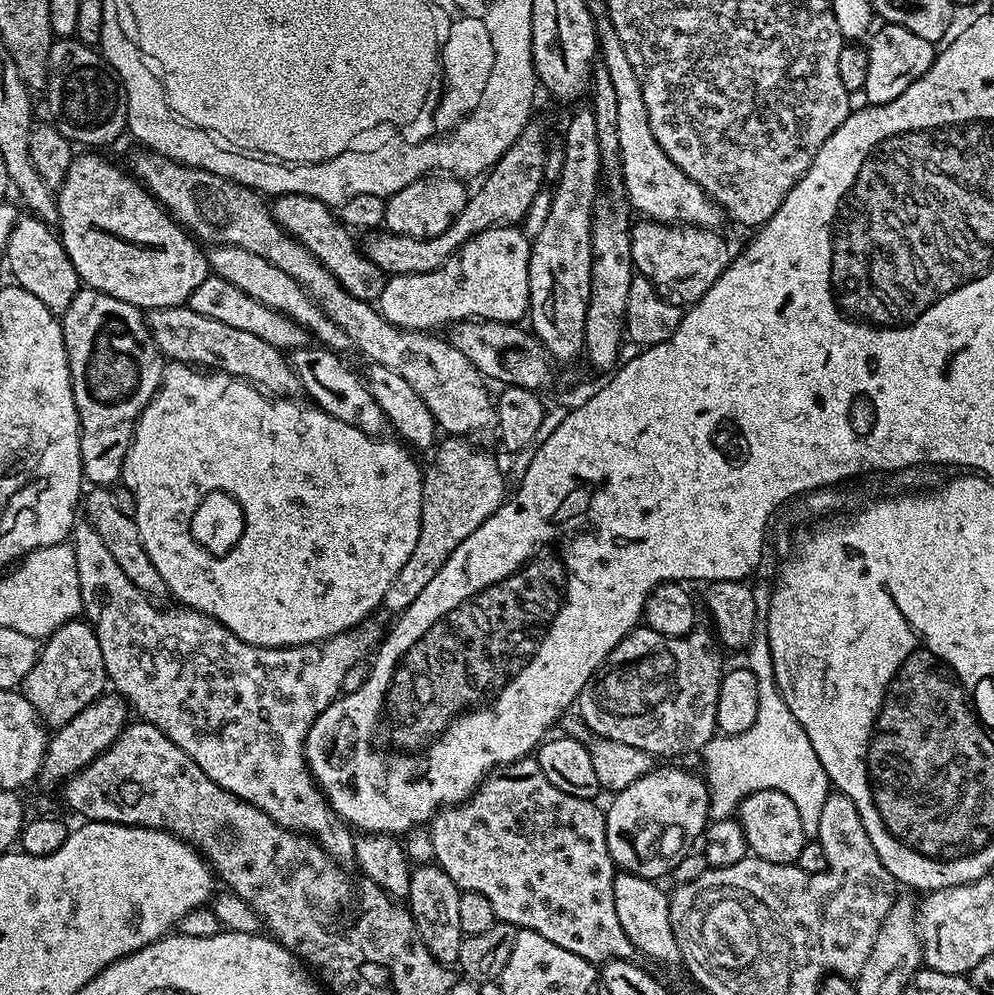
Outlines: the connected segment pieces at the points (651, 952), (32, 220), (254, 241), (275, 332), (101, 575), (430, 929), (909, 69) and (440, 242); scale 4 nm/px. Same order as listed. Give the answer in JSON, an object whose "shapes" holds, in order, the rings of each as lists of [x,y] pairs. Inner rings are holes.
{"shapes":[[[[617,871],[614,878],[614,910],[618,910],[618,922],[622,922],[622,930],[626,930],[626,938],[642,957],[649,956],[660,964],[681,963],[678,942],[674,938],[674,930],[670,926],[670,896],[660,889],[659,883],[635,876],[629,872]]],[[[24,214],[19,217],[10,231],[9,240],[2,247],[2,253],[8,259],[11,279],[22,290],[30,290],[30,294],[34,294],[34,298],[38,298],[42,306],[46,306],[51,312],[63,314],[79,294],[82,287],[80,275],[74,270],[66,254],[57,229],[44,220],[39,220],[37,216]]],[[[140,150],[140,153],[133,158],[132,164],[136,167],[135,179],[139,180],[148,192],[167,209],[172,219],[187,229],[197,241],[205,245],[208,243],[208,246],[225,244],[242,250],[250,250],[250,254],[258,254],[274,266],[278,266],[278,270],[286,270],[286,274],[290,274],[290,278],[294,278],[294,282],[298,282],[298,286],[306,290],[310,299],[315,300],[320,309],[347,334],[349,341],[353,345],[357,344],[369,356],[367,359],[371,363],[381,364],[387,366],[389,370],[395,370],[398,374],[402,374],[402,378],[406,378],[406,382],[410,382],[410,386],[414,386],[422,402],[430,406],[430,414],[436,419],[437,425],[443,431],[445,428],[449,437],[472,438],[475,432],[484,432],[487,428],[493,427],[496,418],[494,396],[493,393],[488,393],[487,386],[489,385],[485,377],[480,375],[480,371],[470,362],[470,358],[466,358],[466,354],[462,354],[462,350],[458,350],[447,339],[439,340],[436,337],[439,335],[429,332],[406,332],[396,328],[393,324],[388,324],[379,307],[373,306],[367,300],[354,298],[336,281],[334,274],[330,274],[330,270],[321,266],[318,257],[311,256],[303,244],[299,244],[280,227],[279,222],[272,216],[269,201],[261,193],[222,178],[218,174],[210,174],[204,168],[191,168],[180,164],[176,160],[166,158],[160,152]]],[[[209,274],[202,282],[202,286],[198,286],[194,294],[190,294],[187,307],[192,308],[194,314],[206,314],[206,318],[215,318],[218,322],[226,322],[226,326],[246,330],[247,333],[263,338],[266,342],[270,342],[270,346],[281,350],[305,347],[310,340],[309,333],[299,324],[283,316],[278,310],[258,302],[258,298],[250,298],[250,294],[238,290],[238,286],[226,282],[226,278],[215,274]]],[[[77,523],[70,543],[74,550],[74,562],[78,562],[83,611],[89,612],[87,615],[95,627],[111,687],[117,688],[113,689],[123,697],[129,709],[135,715],[137,712],[143,723],[158,726],[170,742],[182,746],[182,750],[186,750],[186,754],[202,766],[202,774],[206,774],[210,782],[218,782],[222,790],[248,804],[255,804],[257,808],[272,810],[277,804],[281,812],[279,815],[287,827],[315,838],[329,856],[341,856],[351,861],[354,856],[353,833],[324,799],[324,793],[304,757],[304,743],[318,714],[322,714],[322,710],[326,710],[341,695],[340,687],[342,678],[346,678],[346,670],[361,663],[364,655],[381,643],[382,628],[380,632],[379,626],[368,620],[318,644],[259,648],[242,642],[242,638],[226,630],[226,626],[193,608],[157,606],[146,593],[138,590],[138,586],[134,586],[134,582],[130,582],[130,578],[126,578],[122,566],[114,562],[110,550],[106,550],[106,542],[102,542],[92,524]]],[[[435,862],[421,863],[412,868],[406,904],[412,917],[416,919],[416,929],[426,950],[430,950],[430,954],[439,964],[455,965],[458,961],[460,943],[465,938],[462,925],[458,922],[460,893],[460,887],[453,882],[450,874],[446,874],[440,869],[439,864]]],[[[881,23],[879,27],[871,33],[866,44],[870,67],[866,73],[866,86],[862,96],[868,104],[894,102],[894,98],[898,98],[898,94],[902,94],[902,90],[906,90],[910,82],[922,78],[922,74],[926,74],[926,70],[930,70],[936,60],[937,49],[933,41],[918,38],[918,34],[906,30],[906,26]]],[[[529,119],[522,134],[518,134],[514,146],[510,146],[510,150],[502,154],[498,163],[488,169],[486,175],[479,181],[480,189],[469,195],[466,206],[462,206],[462,214],[458,214],[458,218],[454,218],[454,222],[450,222],[450,226],[442,230],[442,234],[419,240],[387,230],[376,230],[365,239],[369,239],[368,241],[363,241],[364,255],[388,276],[426,274],[444,267],[448,259],[455,256],[456,251],[479,232],[497,226],[519,225],[537,203],[535,200],[540,187],[545,187],[546,184],[544,163],[550,137],[548,137],[547,126],[536,119]]]]}

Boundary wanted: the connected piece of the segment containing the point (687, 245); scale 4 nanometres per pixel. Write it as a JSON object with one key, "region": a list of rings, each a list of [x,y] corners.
{"region":[[[640,218],[631,225],[632,240],[632,262],[635,271],[639,275],[646,277],[656,286],[662,286],[668,292],[673,292],[677,301],[683,302],[685,305],[691,306],[700,300],[706,294],[706,290],[710,290],[710,286],[714,286],[714,282],[718,282],[718,278],[732,263],[733,253],[728,253],[728,244],[720,237],[719,231],[711,228],[693,228],[691,226],[681,226],[678,224],[662,224],[659,220],[649,220]]]}

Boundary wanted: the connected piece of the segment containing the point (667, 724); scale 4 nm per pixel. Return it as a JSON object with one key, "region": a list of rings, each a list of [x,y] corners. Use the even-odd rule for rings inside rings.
{"region":[[[637,626],[618,642],[604,662],[602,671],[578,697],[579,719],[593,737],[626,742],[646,750],[653,758],[699,753],[717,735],[715,711],[722,669],[716,653],[718,641],[711,631],[693,630],[687,636],[667,636],[647,626]]]}

